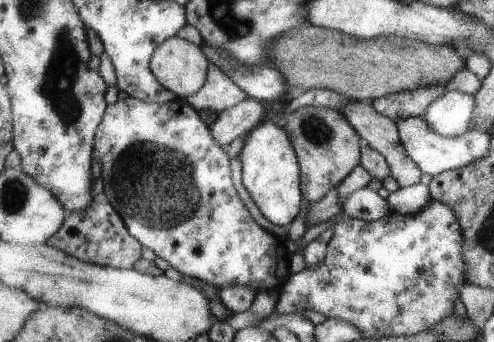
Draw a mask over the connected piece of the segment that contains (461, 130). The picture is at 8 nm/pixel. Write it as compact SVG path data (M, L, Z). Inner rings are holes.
M448 91L439 96L429 108L423 118L431 124L439 136L457 138L461 134L477 131L477 98L474 95Z

